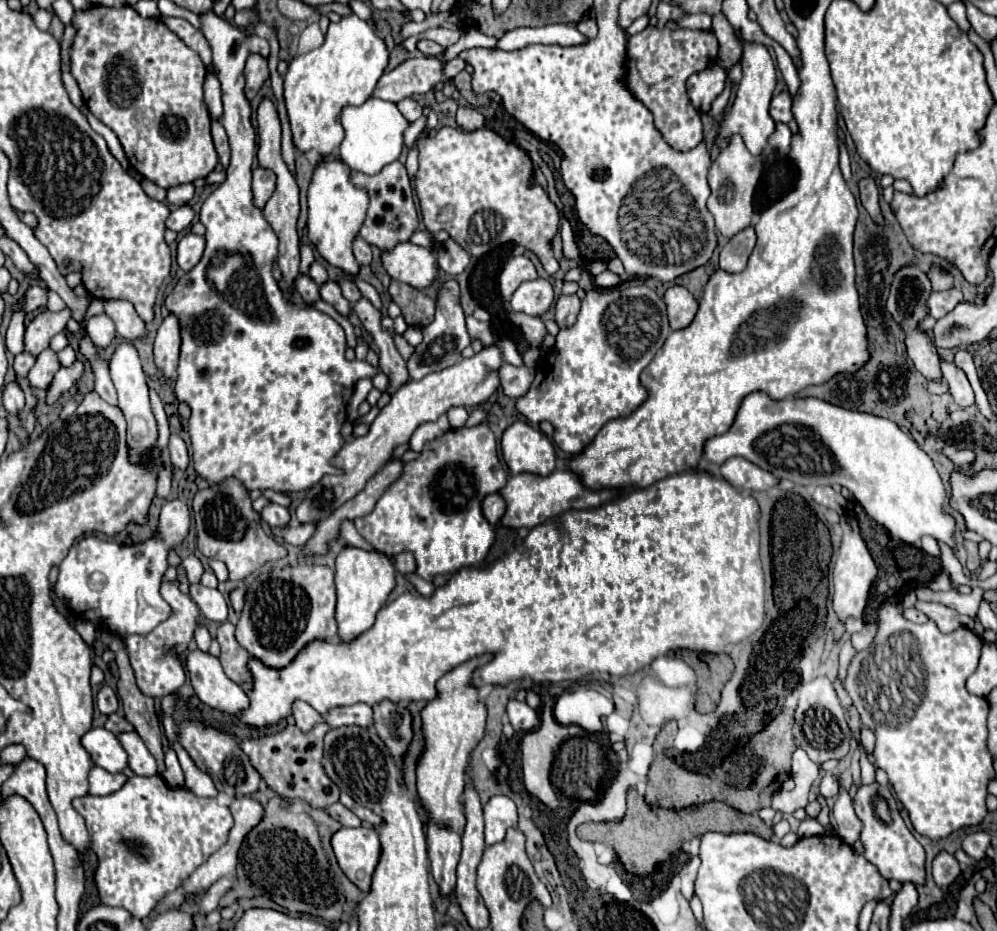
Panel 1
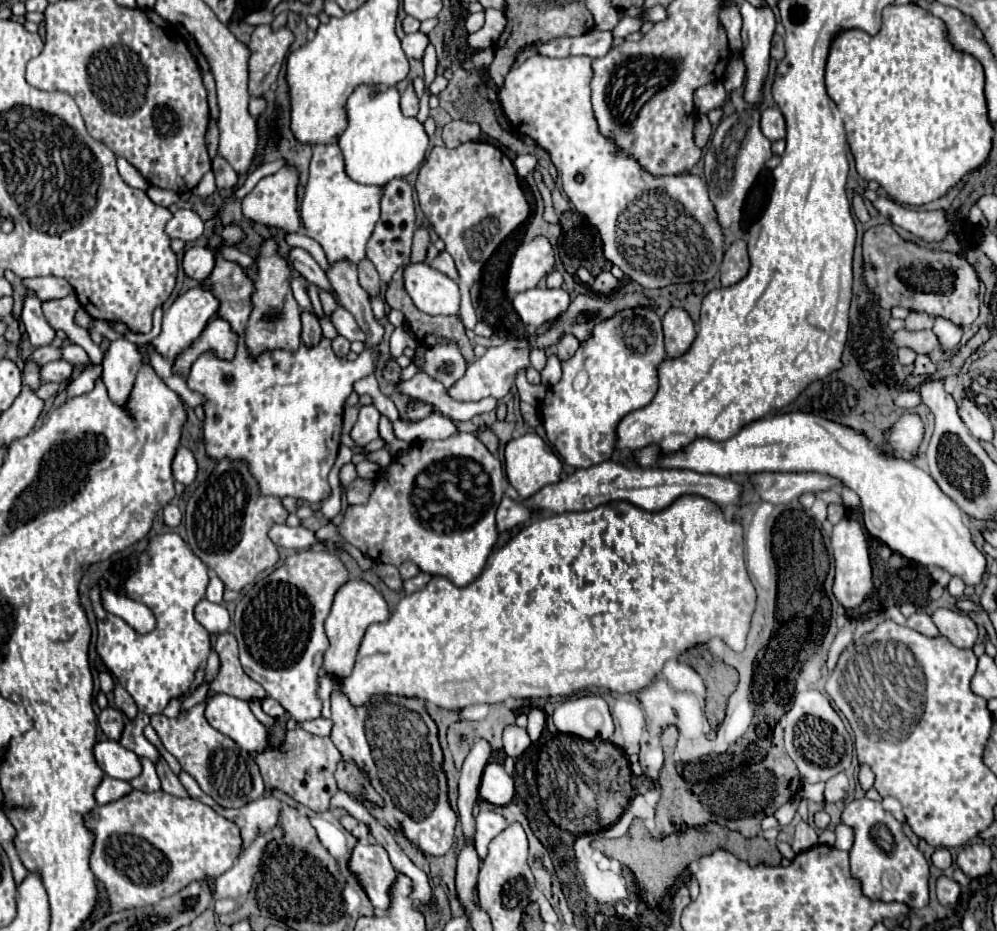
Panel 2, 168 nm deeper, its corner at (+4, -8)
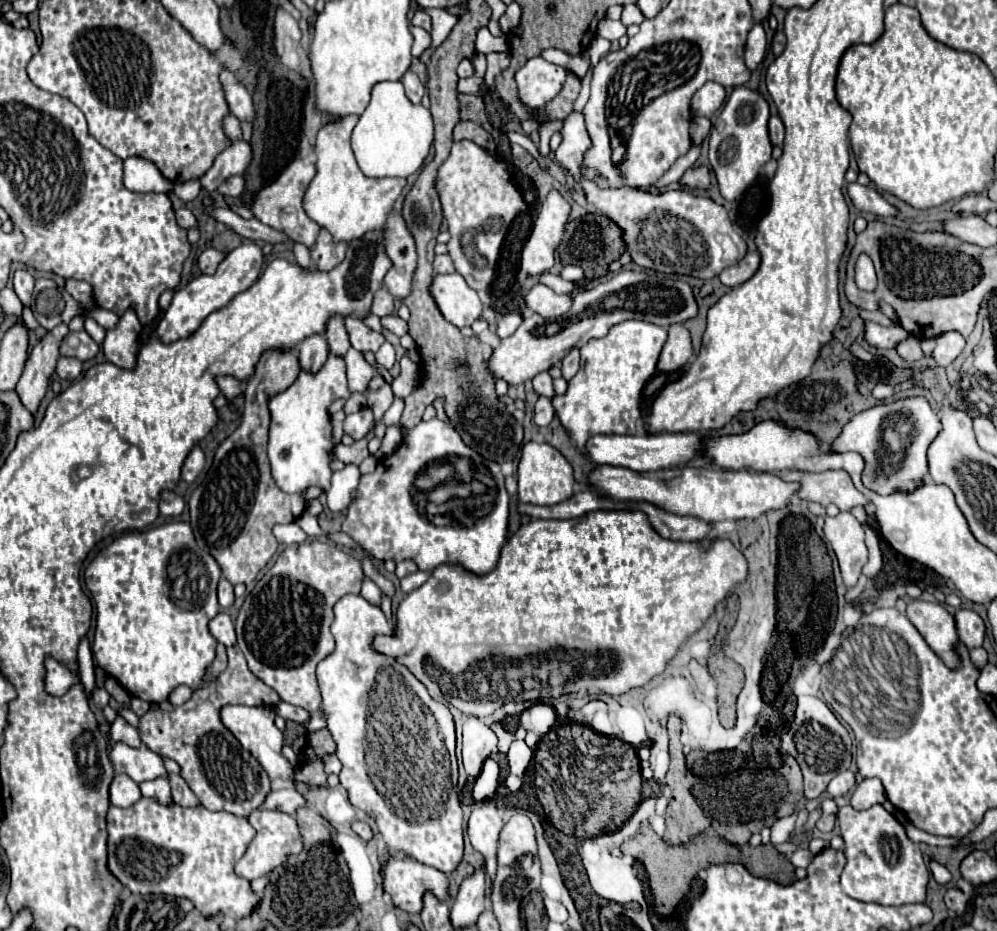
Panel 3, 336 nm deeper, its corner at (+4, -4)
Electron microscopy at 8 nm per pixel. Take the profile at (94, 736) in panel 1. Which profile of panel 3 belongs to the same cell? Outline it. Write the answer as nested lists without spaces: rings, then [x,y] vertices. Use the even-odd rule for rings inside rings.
[[[116,743],[110,751],[110,759],[112,759],[116,773],[126,773],[136,783],[152,781],[158,777],[168,777],[162,757],[150,751],[148,747],[134,749],[124,743]]]

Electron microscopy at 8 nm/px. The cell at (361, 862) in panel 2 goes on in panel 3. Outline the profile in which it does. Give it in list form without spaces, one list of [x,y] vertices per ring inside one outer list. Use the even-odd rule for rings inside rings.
[[[396,855],[382,871],[384,891],[392,895],[396,907],[408,913],[420,913],[424,895],[432,893],[440,901],[448,899],[448,875],[436,867]]]

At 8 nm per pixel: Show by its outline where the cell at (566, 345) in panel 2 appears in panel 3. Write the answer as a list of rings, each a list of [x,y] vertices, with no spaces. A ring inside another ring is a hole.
[[[572,349],[572,353],[562,361],[562,375],[566,381],[570,381],[578,371],[580,371],[580,353]]]

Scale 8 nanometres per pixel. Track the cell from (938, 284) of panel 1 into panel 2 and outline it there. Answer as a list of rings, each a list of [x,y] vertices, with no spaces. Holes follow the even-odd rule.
[[[876,225],[864,233],[864,263],[864,281],[884,309],[900,305],[912,311],[926,311],[946,317],[958,327],[970,325],[978,317],[978,275],[958,255],[918,247],[904,241],[892,227]]]

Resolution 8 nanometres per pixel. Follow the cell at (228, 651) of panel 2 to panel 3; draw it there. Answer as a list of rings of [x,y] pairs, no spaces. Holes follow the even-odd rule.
[[[230,647],[226,671],[216,675],[202,689],[196,689],[180,707],[170,711],[148,709],[140,717],[140,737],[148,749],[180,765],[180,777],[206,809],[248,817],[270,793],[270,779],[248,751],[238,751],[236,737],[232,737],[220,721],[220,709],[240,703],[238,697],[246,697],[246,705],[256,707],[276,707],[280,703],[278,693],[248,669],[244,653],[238,647]]]

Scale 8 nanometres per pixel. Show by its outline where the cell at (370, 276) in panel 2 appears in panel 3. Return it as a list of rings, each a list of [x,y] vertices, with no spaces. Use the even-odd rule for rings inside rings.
[[[380,289],[380,293],[376,293],[376,301],[372,303],[372,313],[376,317],[386,317],[394,313],[394,299],[386,289]]]

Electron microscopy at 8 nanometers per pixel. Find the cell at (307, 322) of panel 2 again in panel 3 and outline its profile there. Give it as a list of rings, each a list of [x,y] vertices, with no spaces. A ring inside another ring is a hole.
[[[324,335],[308,337],[308,341],[302,341],[300,349],[298,349],[300,369],[304,369],[308,373],[318,373],[322,369],[322,365],[326,363],[328,353],[330,351],[328,351],[328,343],[326,343]]]

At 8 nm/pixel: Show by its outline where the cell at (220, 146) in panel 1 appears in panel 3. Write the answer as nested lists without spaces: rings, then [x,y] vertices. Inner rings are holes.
[[[230,177],[224,181],[224,185],[218,187],[218,193],[224,197],[238,197],[244,191],[244,179],[242,177]]]

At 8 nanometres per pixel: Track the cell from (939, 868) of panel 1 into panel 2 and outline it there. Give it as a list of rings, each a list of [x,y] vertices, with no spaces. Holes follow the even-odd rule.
[[[940,875],[936,881],[936,893],[938,893],[938,901],[942,905],[956,905],[956,901],[960,897],[960,885],[954,879]]]

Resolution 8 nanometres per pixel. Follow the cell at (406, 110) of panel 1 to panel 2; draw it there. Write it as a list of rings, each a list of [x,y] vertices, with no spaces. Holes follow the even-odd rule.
[[[408,87],[404,93],[402,93],[402,101],[400,101],[400,109],[406,117],[414,117],[418,113],[418,97],[414,93],[412,87]]]

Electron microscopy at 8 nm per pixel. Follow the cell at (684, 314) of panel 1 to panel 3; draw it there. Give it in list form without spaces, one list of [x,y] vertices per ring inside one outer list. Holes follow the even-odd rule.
[[[672,325],[672,329],[668,329],[668,341],[662,347],[658,359],[658,371],[672,373],[682,365],[686,365],[690,357],[694,357],[694,351],[692,351],[688,329],[684,325]]]

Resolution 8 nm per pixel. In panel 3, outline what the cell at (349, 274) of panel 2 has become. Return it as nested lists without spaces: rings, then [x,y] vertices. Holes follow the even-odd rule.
[[[320,229],[318,239],[316,239],[314,247],[310,249],[312,261],[316,263],[316,267],[320,271],[328,271],[334,265],[338,265],[344,259],[344,253],[346,253],[346,243],[334,241],[326,229]]]

